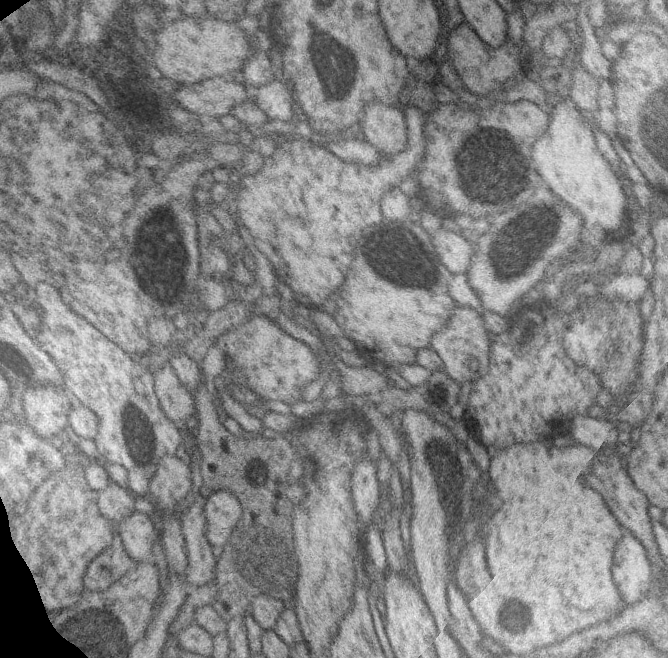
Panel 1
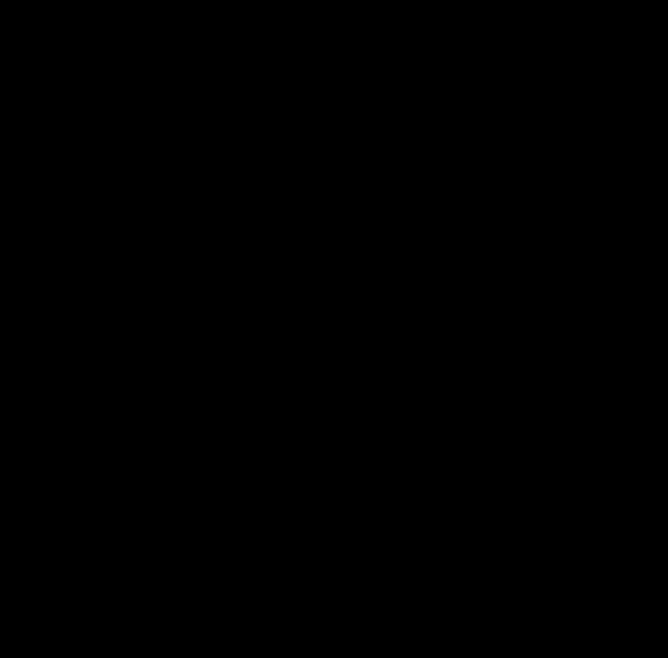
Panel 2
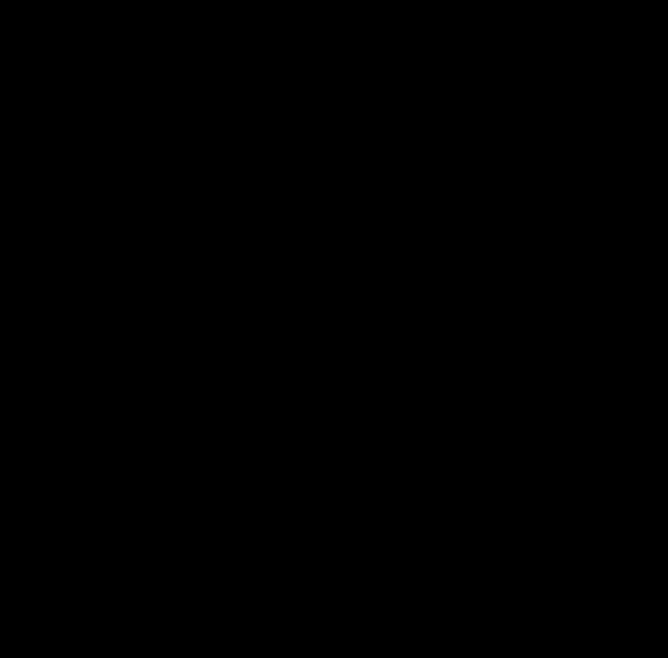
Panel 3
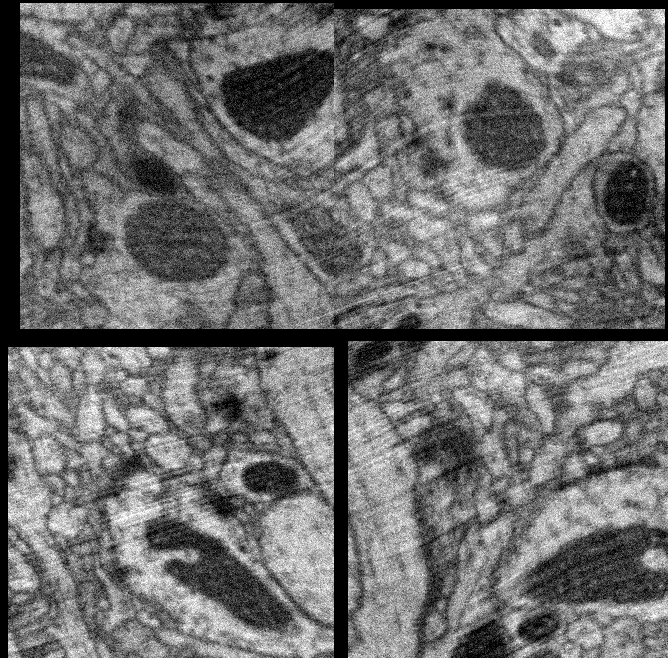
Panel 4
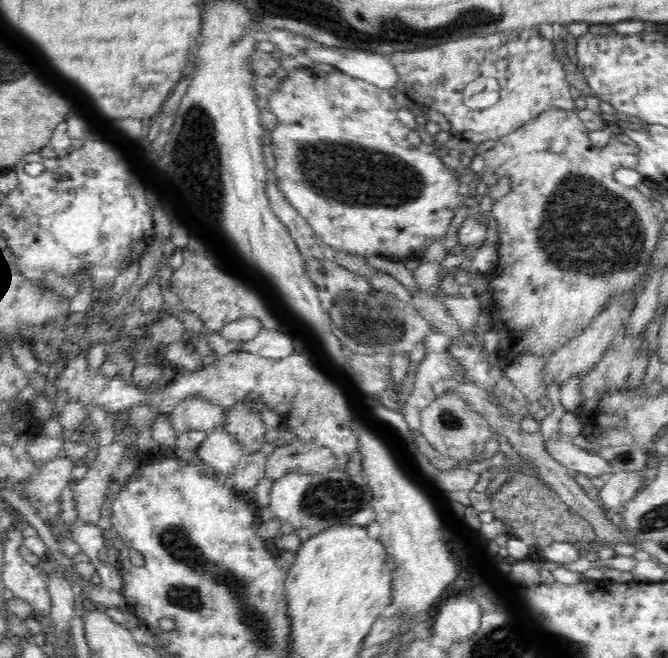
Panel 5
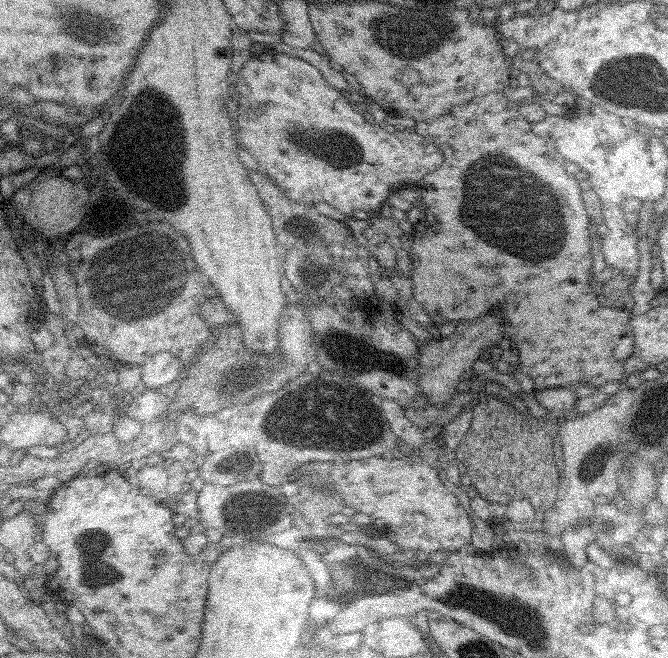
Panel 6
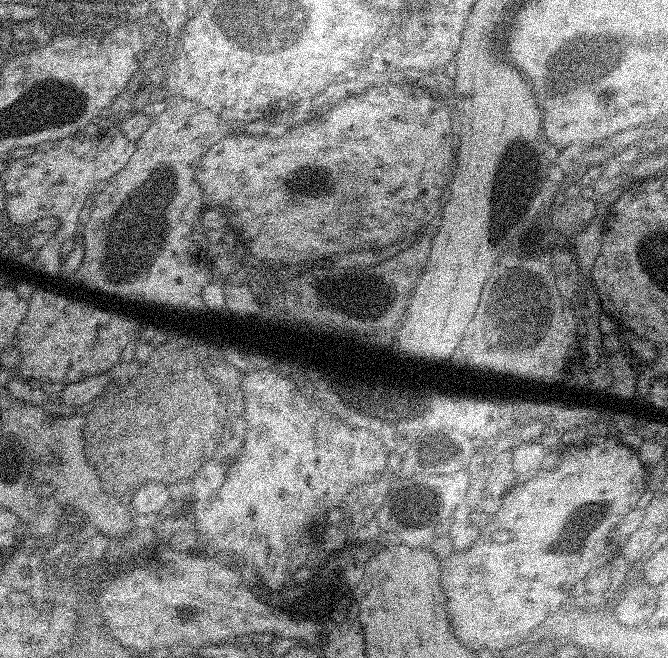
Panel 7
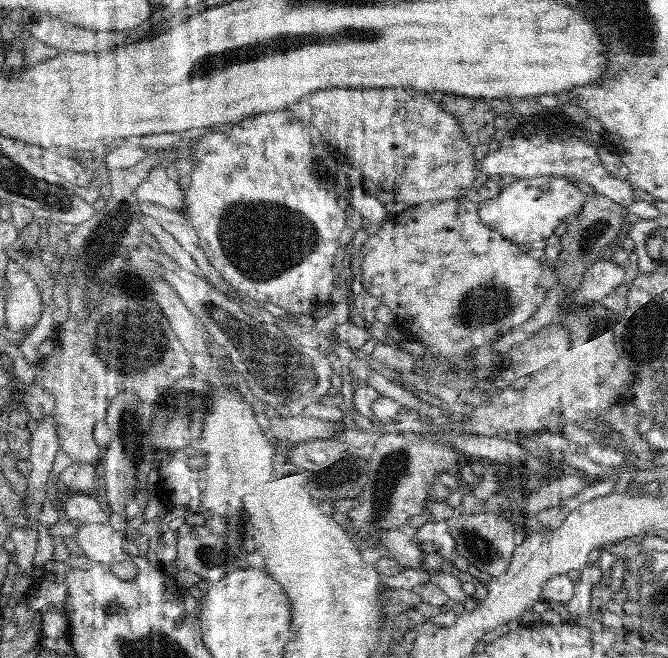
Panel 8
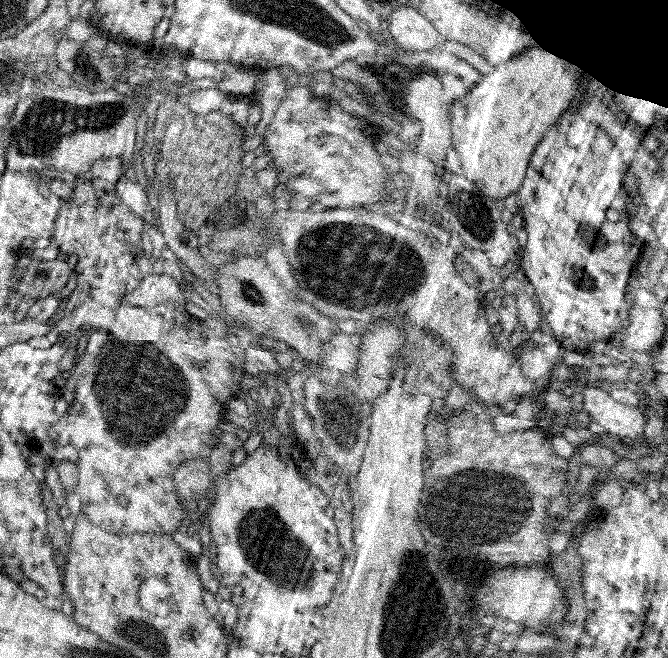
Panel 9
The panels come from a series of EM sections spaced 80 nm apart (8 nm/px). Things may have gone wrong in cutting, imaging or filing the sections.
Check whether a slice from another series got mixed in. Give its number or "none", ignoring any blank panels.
1

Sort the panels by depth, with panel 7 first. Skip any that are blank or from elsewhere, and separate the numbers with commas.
7, 6, 9, 5, 4, 8

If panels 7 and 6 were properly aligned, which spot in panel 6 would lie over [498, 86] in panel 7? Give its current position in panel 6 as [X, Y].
[181, 42]

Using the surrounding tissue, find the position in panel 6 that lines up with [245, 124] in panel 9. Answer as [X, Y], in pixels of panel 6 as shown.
[481, 502]

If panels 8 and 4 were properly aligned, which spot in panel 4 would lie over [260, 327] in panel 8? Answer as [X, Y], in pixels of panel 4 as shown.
[305, 196]

